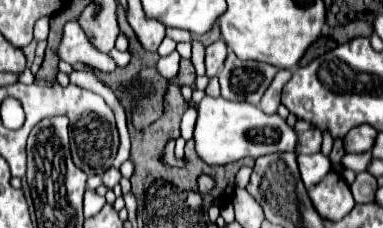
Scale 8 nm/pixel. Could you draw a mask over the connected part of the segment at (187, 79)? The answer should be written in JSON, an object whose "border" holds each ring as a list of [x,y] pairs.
{"border":[[[181,60],[181,70],[179,70],[179,76],[173,80],[173,82],[177,82],[179,86],[181,84],[189,84],[191,88],[195,88],[195,68],[193,68],[193,64],[191,64],[191,60]]]}

